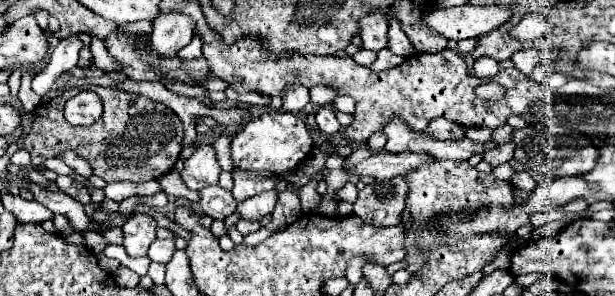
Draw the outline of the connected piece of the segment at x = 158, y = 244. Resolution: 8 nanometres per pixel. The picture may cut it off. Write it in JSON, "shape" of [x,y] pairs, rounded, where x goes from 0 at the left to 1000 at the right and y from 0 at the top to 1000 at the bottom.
{"shape":[[[254,807],[244,841],[241,841],[241,868],[254,889],[273,889],[280,855],[283,855],[283,814],[280,807]]]}

